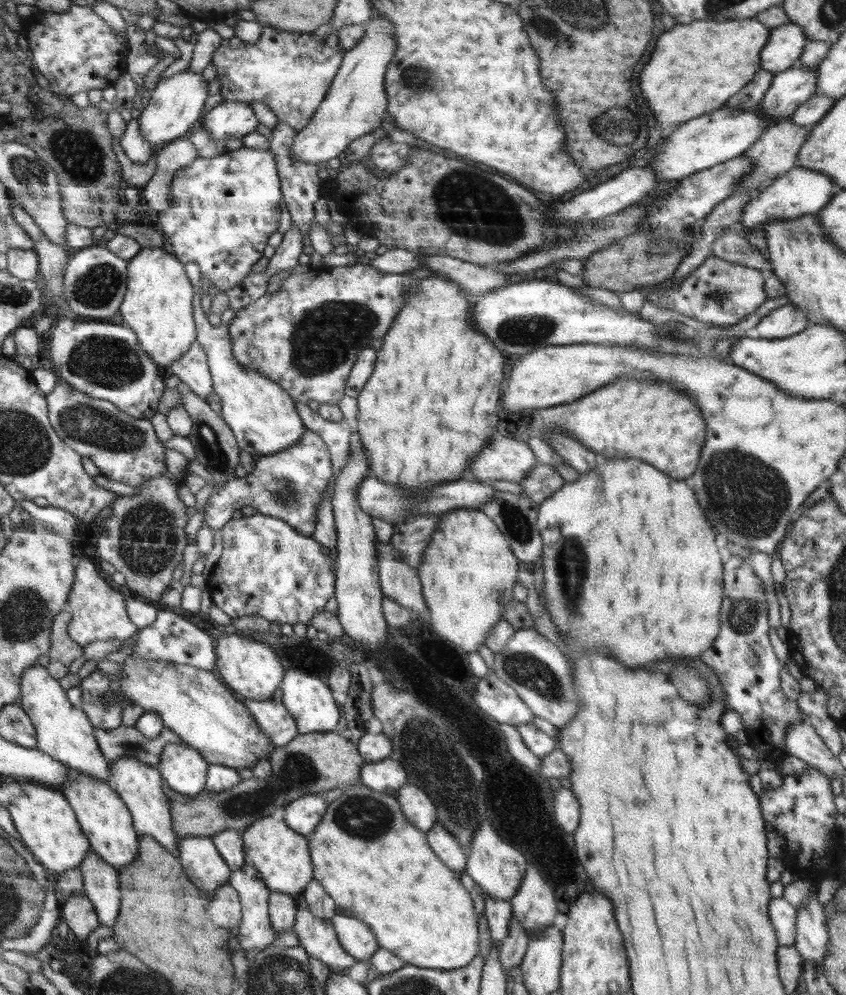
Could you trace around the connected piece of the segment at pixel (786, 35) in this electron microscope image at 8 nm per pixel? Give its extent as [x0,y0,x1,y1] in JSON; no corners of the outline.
[760,22,808,74]

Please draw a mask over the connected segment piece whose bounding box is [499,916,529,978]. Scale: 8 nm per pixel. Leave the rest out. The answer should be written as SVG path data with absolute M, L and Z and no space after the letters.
M511 916L509 935L499 944L500 964L506 978L510 978L511 970L522 962L528 943L529 936L525 933L525 928Z

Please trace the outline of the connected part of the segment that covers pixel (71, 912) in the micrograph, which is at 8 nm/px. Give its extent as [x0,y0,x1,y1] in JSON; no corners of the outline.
[60,892,99,940]

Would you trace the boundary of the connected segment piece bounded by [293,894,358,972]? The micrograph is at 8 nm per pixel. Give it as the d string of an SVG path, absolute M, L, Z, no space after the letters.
M303 895L296 898L297 913L293 931L307 955L319 958L331 968L331 972L348 971L358 960L350 956L340 944L335 927L310 911Z

